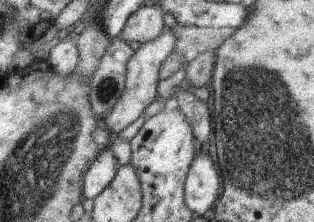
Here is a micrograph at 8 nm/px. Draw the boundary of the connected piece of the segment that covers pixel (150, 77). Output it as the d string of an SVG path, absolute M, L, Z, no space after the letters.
M167 28L157 40L148 44L135 45L136 52L132 56L127 69L127 82L125 83L127 86L123 96L113 107L113 110L103 117L110 134L122 133L128 125L132 125L136 119L140 119L142 113L156 101L156 97L158 97L158 81L160 80L159 69L162 62L167 57L170 57L174 49L176 49L176 41L178 41L176 36L178 34L174 34L174 31L170 31Z

